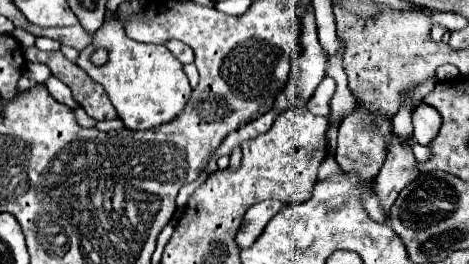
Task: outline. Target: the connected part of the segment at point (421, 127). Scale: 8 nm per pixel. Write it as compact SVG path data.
M422 104L420 108L414 110L412 114L412 124L414 124L414 138L418 144L430 144L442 124L442 118L438 114L438 110Z

